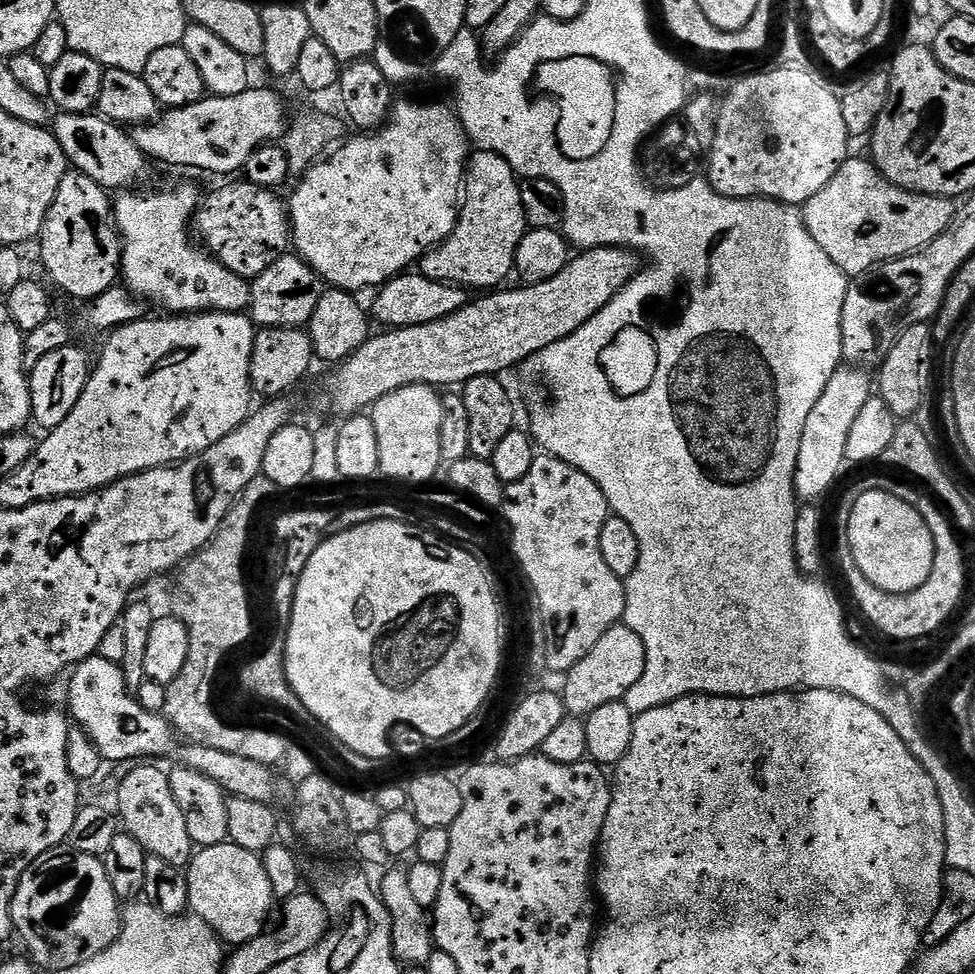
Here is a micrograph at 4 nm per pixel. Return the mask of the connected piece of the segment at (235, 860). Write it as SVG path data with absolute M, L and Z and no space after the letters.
M232 841L199 849L186 868L188 905L193 915L210 925L227 945L240 947L263 933L276 897L263 859Z

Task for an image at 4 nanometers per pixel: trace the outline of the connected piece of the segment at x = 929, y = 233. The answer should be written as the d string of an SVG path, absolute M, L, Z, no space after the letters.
M868 158L845 160L838 174L802 205L804 225L810 230L810 238L826 250L830 262L849 278L863 276L889 260L920 252L951 226L957 211L957 205L949 197L905 192L891 184Z

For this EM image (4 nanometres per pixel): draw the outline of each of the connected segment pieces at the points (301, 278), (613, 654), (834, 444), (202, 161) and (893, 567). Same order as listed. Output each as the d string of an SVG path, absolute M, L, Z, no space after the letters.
M298 254L278 258L270 270L262 270L262 274L251 281L250 287L250 319L260 328L304 328L314 314L314 306L318 306L326 291L324 281Z
M617 626L606 630L602 638L598 638L598 646L582 658L563 677L564 711L569 716L587 718L598 706L606 706L615 700L623 701L626 690L642 678L642 670L646 670L646 646L642 646L642 638L634 634L634 630Z
M841 366L826 382L826 390L822 390L822 398L814 402L814 410L810 410L810 418L806 418L806 426L802 426L802 442L798 446L798 466L794 474L794 486L797 497L804 502L816 502L832 488L832 483L846 468L844 455L846 442L850 439L850 430L858 419L862 406L874 396L874 380L860 366Z
M250 86L242 94L233 96L205 95L204 99L194 102L185 108L169 108L150 124L137 124L130 135L134 146L142 150L149 161L169 164L172 168L197 168L200 172L213 172L220 178L228 178L231 172L239 173L244 163L261 146L279 141L286 131L284 104L276 92L268 88Z
M864 492L852 504L848 512L848 548L852 551L851 563L862 570L862 574L882 592L913 592L930 578L934 566L934 538L928 523L918 514L918 510L907 499L892 492Z

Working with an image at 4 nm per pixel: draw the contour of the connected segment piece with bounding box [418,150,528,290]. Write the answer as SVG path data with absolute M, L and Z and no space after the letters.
M496 152L471 153L464 173L460 217L448 239L424 253L418 261L419 275L434 282L455 284L465 290L496 290L516 267L518 242L528 223L522 210L520 180L516 172Z

